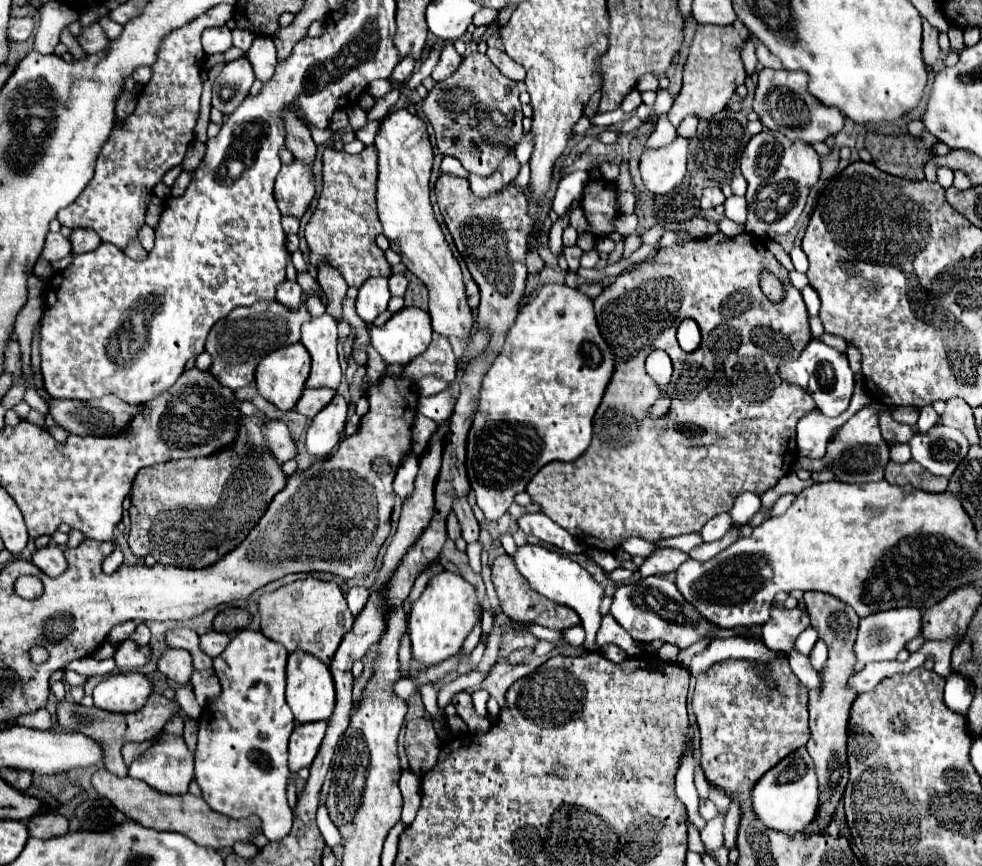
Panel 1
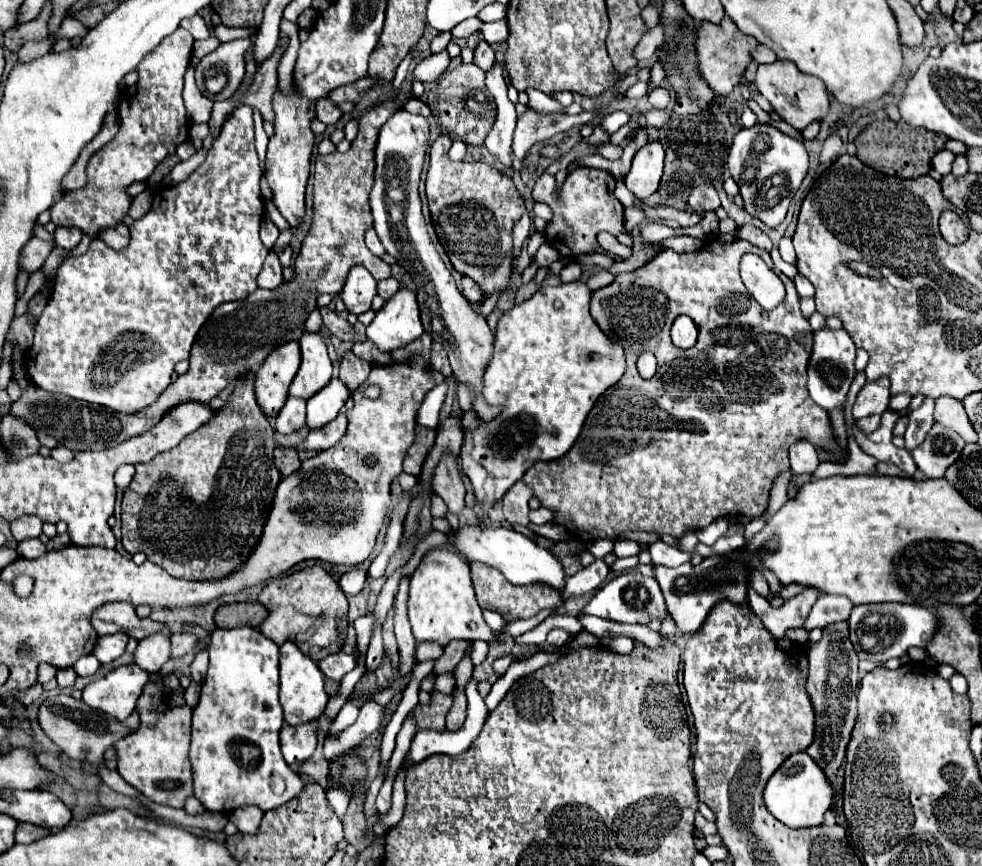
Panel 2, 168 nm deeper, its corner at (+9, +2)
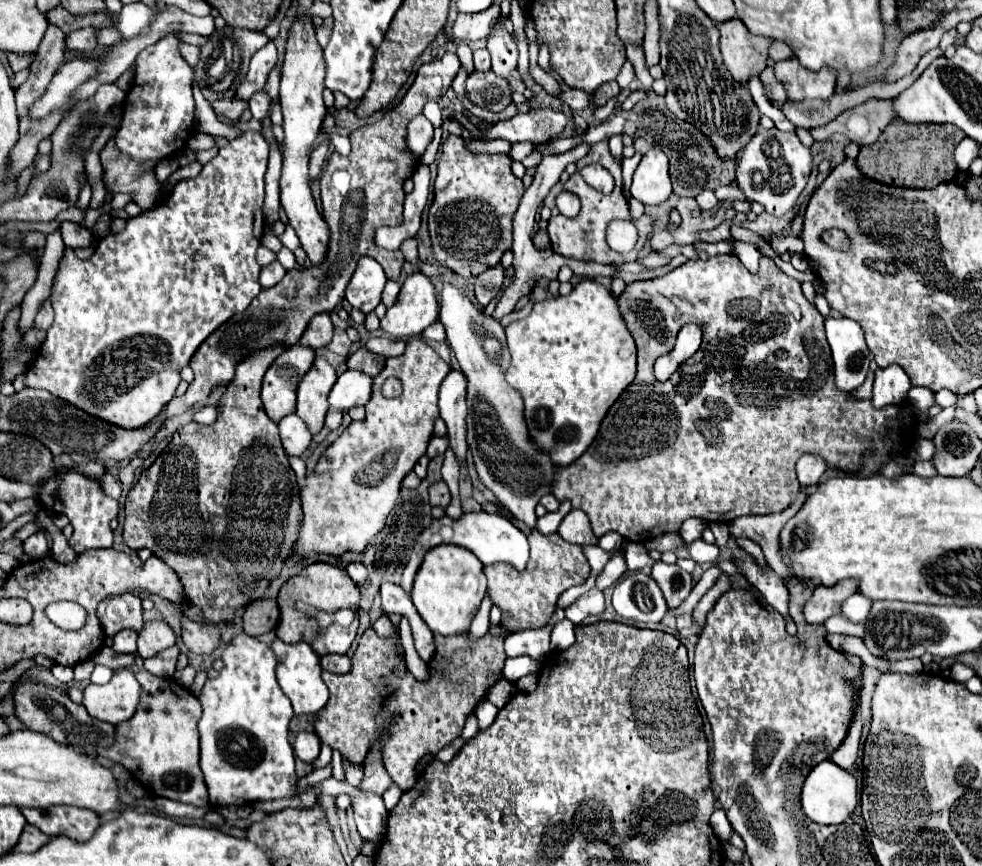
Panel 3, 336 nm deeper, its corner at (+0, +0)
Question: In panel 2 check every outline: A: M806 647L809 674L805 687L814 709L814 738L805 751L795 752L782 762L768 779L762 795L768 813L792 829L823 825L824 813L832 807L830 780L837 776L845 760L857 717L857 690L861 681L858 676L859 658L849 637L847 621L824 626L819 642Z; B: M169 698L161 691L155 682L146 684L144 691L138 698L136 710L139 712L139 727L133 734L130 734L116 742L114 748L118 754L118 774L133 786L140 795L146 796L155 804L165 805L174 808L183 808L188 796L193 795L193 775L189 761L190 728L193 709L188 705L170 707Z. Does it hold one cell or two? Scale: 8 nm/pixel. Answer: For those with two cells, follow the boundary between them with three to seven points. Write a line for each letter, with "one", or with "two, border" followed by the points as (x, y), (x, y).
A: two, border (805, 750), (817, 765), (829, 780)
B: one

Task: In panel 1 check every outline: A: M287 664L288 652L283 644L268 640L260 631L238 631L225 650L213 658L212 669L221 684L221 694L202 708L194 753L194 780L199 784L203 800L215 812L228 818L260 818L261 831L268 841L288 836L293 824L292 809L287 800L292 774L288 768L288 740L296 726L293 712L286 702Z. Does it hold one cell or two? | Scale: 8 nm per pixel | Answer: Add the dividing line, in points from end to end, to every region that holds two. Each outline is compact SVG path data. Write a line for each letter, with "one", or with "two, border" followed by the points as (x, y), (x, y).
A: one

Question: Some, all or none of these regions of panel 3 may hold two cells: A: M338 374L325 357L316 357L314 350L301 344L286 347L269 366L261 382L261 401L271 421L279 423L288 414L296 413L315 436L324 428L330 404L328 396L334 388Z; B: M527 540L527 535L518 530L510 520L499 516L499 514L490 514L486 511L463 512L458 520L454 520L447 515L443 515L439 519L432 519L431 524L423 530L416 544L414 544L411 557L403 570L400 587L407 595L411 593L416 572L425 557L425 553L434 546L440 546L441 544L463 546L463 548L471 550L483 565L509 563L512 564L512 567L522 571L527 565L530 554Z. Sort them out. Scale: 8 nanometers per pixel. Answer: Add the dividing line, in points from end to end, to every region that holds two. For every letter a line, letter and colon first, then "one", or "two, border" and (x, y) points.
A: two, border (316, 357), (296, 388), (296, 412)
B: one

